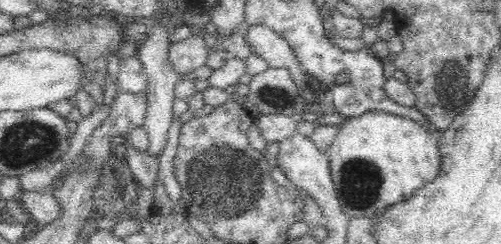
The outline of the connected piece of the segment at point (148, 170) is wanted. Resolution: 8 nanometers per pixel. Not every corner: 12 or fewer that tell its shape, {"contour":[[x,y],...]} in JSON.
{"contour":[[120,135],[127,151],[125,167],[132,179],[154,193],[159,161],[134,149]]}

